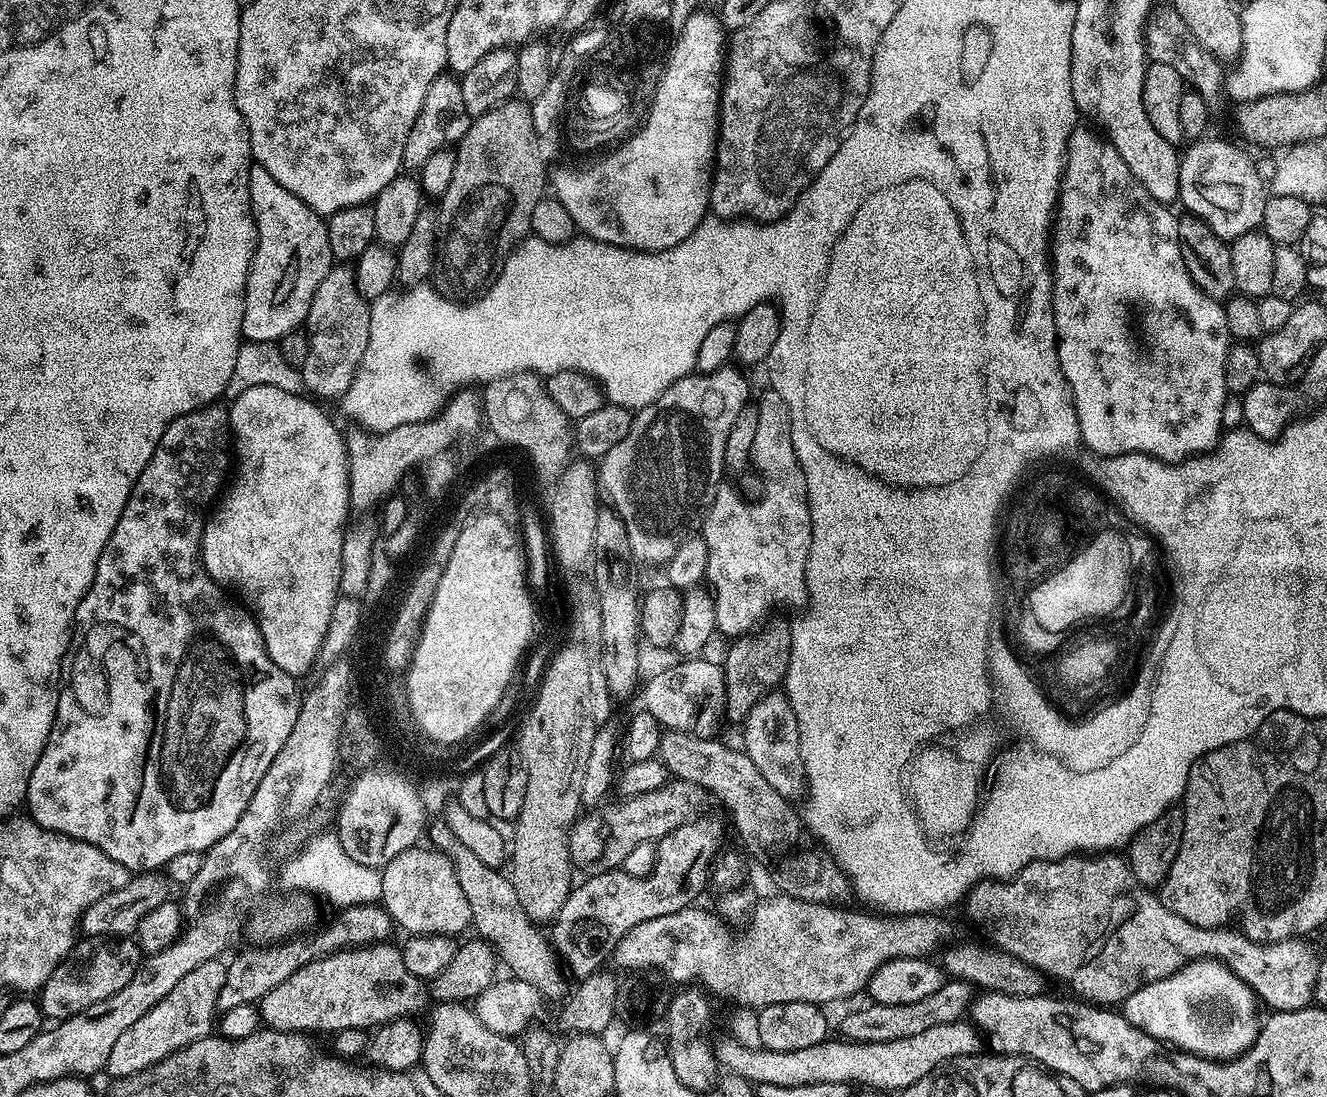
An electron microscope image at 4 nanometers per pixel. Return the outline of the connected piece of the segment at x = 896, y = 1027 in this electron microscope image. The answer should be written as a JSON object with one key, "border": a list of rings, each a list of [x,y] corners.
{"border":[[[945,979],[934,994],[921,998],[918,1002],[902,1002],[902,1006],[865,1003],[865,1008],[856,1008],[840,1020],[840,1032],[845,1041],[852,1044],[869,1044],[870,1042],[894,1042],[894,1038],[910,1038],[933,1026],[942,1026],[946,1022],[961,1019],[974,999],[974,989],[965,980]]]}

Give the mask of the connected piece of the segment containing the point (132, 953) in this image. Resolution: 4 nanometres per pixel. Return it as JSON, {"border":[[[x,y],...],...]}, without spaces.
{"border":[[[81,939],[79,942],[73,944],[72,949],[68,952],[68,956],[54,970],[54,974],[50,974],[50,978],[46,978],[44,985],[38,989],[40,1011],[52,1022],[59,1022],[70,1018],[74,1014],[78,1014],[82,1010],[94,1006],[94,1002],[103,1002],[106,998],[110,998],[110,994],[118,994],[118,990],[122,990],[122,986],[126,986],[126,982],[130,982],[130,978],[134,978],[134,974],[140,969],[141,963],[142,953],[135,939]]]}

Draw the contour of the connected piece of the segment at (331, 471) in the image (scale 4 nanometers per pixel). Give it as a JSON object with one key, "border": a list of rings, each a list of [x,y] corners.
{"border":[[[250,386],[231,403],[228,427],[234,445],[236,477],[232,485],[230,480],[228,493],[221,498],[212,517],[205,519],[200,559],[210,578],[221,586],[232,584],[231,591],[241,596],[239,599],[256,617],[264,648],[274,666],[303,678],[312,663],[317,663],[326,626],[330,626],[330,610],[334,610],[340,590],[344,523],[350,513],[348,446],[335,422],[319,408],[321,405],[299,392],[278,390],[278,386]]]}

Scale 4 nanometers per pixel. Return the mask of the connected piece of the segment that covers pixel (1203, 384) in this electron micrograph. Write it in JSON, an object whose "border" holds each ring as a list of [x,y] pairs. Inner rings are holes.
{"border":[[[1078,126],[1078,127],[1076,127],[1076,128],[1075,128],[1075,130],[1074,130],[1074,131],[1072,131],[1072,133],[1071,133],[1071,134],[1070,134],[1070,142],[1069,142],[1069,143],[1068,143],[1068,156],[1067,156],[1067,158],[1065,158],[1065,159],[1064,159],[1064,177],[1063,177],[1063,178],[1061,178],[1061,180],[1060,180],[1060,198],[1059,198],[1059,201],[1058,201],[1058,203],[1057,203],[1057,205],[1056,205],[1056,215],[1055,215],[1055,217],[1054,217],[1054,231],[1053,231],[1053,234],[1052,234],[1052,238],[1051,238],[1051,241],[1050,241],[1050,265],[1051,265],[1051,267],[1052,267],[1052,278],[1051,278],[1051,281],[1050,281],[1050,295],[1051,295],[1051,298],[1052,298],[1052,305],[1053,305],[1053,306],[1054,306],[1054,322],[1055,322],[1055,323],[1056,323],[1056,353],[1057,353],[1057,354],[1058,354],[1058,358],[1059,358],[1059,359],[1060,359],[1060,369],[1061,369],[1061,370],[1062,370],[1062,374],[1063,374],[1063,375],[1064,375],[1064,377],[1065,377],[1065,378],[1066,378],[1066,382],[1067,382],[1067,383],[1068,383],[1068,389],[1069,389],[1069,390],[1070,390],[1070,391],[1072,391],[1072,399],[1073,399],[1073,400],[1075,400],[1075,401],[1077,401],[1077,402],[1083,402],[1083,400],[1116,400],[1116,404],[1108,404],[1108,405],[1104,405],[1104,404],[1100,404],[1100,405],[1096,405],[1096,404],[1088,404],[1088,405],[1086,405],[1086,406],[1085,406],[1085,408],[1084,408],[1084,405],[1083,405],[1083,408],[1082,408],[1082,411],[1081,411],[1081,412],[1080,412],[1080,413],[1079,413],[1079,418],[1080,418],[1080,438],[1081,438],[1081,441],[1082,441],[1082,444],[1083,444],[1083,447],[1085,447],[1085,446],[1086,446],[1086,447],[1088,447],[1088,448],[1089,448],[1089,450],[1090,450],[1090,451],[1092,451],[1092,452],[1096,452],[1096,453],[1092,453],[1092,454],[1095,454],[1095,455],[1096,455],[1096,456],[1097,456],[1097,457],[1101,457],[1101,456],[1121,456],[1121,455],[1122,455],[1122,454],[1130,454],[1130,453],[1131,453],[1131,452],[1137,452],[1137,453],[1138,453],[1138,454],[1146,454],[1146,455],[1147,455],[1147,456],[1153,456],[1153,458],[1154,458],[1154,459],[1155,459],[1155,460],[1161,460],[1161,461],[1162,461],[1162,462],[1166,462],[1166,463],[1167,463],[1167,464],[1181,464],[1181,463],[1182,463],[1182,461],[1184,461],[1184,460],[1189,460],[1189,459],[1191,459],[1191,457],[1192,457],[1192,456],[1203,456],[1203,455],[1204,455],[1204,453],[1206,453],[1206,452],[1211,452],[1211,451],[1212,451],[1212,449],[1213,449],[1213,448],[1215,448],[1215,447],[1216,447],[1216,445],[1217,445],[1217,444],[1219,444],[1219,442],[1220,442],[1220,438],[1221,438],[1221,435],[1222,435],[1222,429],[1223,429],[1223,422],[1222,422],[1222,410],[1223,410],[1223,404],[1224,404],[1224,403],[1225,403],[1225,402],[1227,402],[1227,400],[1228,400],[1228,397],[1229,397],[1229,395],[1230,395],[1230,393],[1229,393],[1229,390],[1228,390],[1228,387],[1227,387],[1227,386],[1226,386],[1226,362],[1227,362],[1227,361],[1228,361],[1228,350],[1229,350],[1229,347],[1230,347],[1230,337],[1229,337],[1229,334],[1228,334],[1228,327],[1227,327],[1227,326],[1226,326],[1226,314],[1225,314],[1225,313],[1224,313],[1224,304],[1223,304],[1223,303],[1221,303],[1221,301],[1218,301],[1218,300],[1212,300],[1212,299],[1210,299],[1210,297],[1209,297],[1209,296],[1207,296],[1207,295],[1206,295],[1206,293],[1204,293],[1204,291],[1203,291],[1203,290],[1201,290],[1201,288],[1199,288],[1199,287],[1198,287],[1198,285],[1197,285],[1197,284],[1196,284],[1196,283],[1195,283],[1195,282],[1194,282],[1194,278],[1190,278],[1190,274],[1189,274],[1189,273],[1188,273],[1188,271],[1187,271],[1187,270],[1186,270],[1186,262],[1182,262],[1182,250],[1181,250],[1181,249],[1180,249],[1180,247],[1179,247],[1179,246],[1178,246],[1178,226],[1177,226],[1177,225],[1176,225],[1176,221],[1177,221],[1177,219],[1178,219],[1178,216],[1177,216],[1177,213],[1175,213],[1175,214],[1174,214],[1174,213],[1172,213],[1172,212],[1171,212],[1171,211],[1172,211],[1172,210],[1173,210],[1173,209],[1172,209],[1172,208],[1171,208],[1171,207],[1169,207],[1169,205],[1166,205],[1166,204],[1163,204],[1163,203],[1162,203],[1162,202],[1158,202],[1158,201],[1157,201],[1157,200],[1155,200],[1155,198],[1153,198],[1153,196],[1152,196],[1152,195],[1151,195],[1151,194],[1150,194],[1150,190],[1146,190],[1146,186],[1142,186],[1142,182],[1138,182],[1138,178],[1134,178],[1134,174],[1133,174],[1133,173],[1132,173],[1132,171],[1131,171],[1131,170],[1130,170],[1130,166],[1126,166],[1126,162],[1122,162],[1122,154],[1118,154],[1118,150],[1114,150],[1114,146],[1113,146],[1113,145],[1112,145],[1112,144],[1111,144],[1111,142],[1110,142],[1110,141],[1108,141],[1108,139],[1107,139],[1107,138],[1105,138],[1105,137],[1104,137],[1104,136],[1103,136],[1103,135],[1101,135],[1101,133],[1100,133],[1100,132],[1099,132],[1099,131],[1096,131],[1096,130],[1093,130],[1093,129],[1092,129],[1092,128],[1091,128],[1091,127],[1088,127],[1088,128],[1084,128],[1084,126]],[[1156,400],[1164,400],[1164,408],[1163,408],[1163,406],[1162,406],[1162,405],[1160,405],[1160,404],[1156,404]]]}

